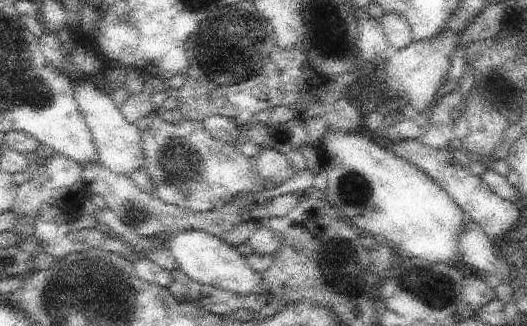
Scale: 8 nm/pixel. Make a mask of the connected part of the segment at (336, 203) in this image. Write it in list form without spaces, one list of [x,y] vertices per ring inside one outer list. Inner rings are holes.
[[[329,129],[314,146],[320,157],[322,173],[327,176],[324,196],[341,214],[350,219],[361,234],[385,237],[385,243],[393,243],[413,257],[421,257],[425,261],[451,265],[465,263],[457,245],[465,213],[422,169],[393,154],[390,147],[379,147],[376,139],[365,131],[343,133],[339,129]]]

